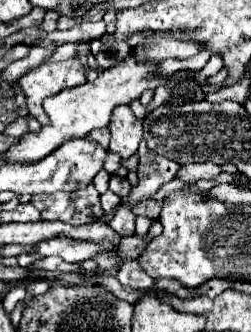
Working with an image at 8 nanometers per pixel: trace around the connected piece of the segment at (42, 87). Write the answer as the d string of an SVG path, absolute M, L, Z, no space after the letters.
M80 40L76 42L76 48L80 54L78 60L64 60L64 62L48 62L38 66L36 70L24 74L18 80L18 86L22 88L24 96L26 96L26 106L28 112L40 122L40 124L48 124L48 116L42 108L42 100L48 96L58 94L64 88L72 88L78 84L86 82L86 50L88 50L90 42L88 40Z

